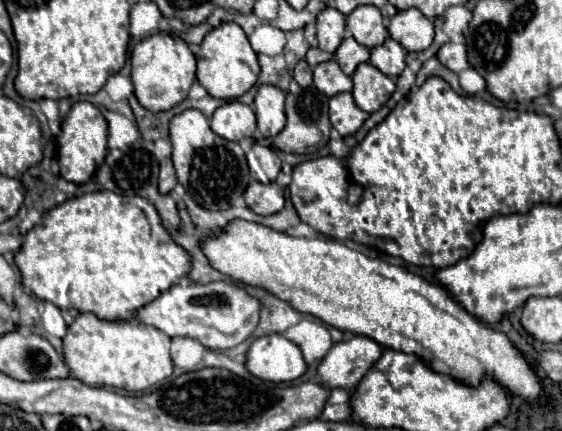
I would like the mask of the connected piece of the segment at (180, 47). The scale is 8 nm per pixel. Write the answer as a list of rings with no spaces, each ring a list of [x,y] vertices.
[[[159,32],[139,40],[131,52],[131,80],[139,104],[151,112],[163,112],[187,98],[195,82],[195,56],[189,46],[173,32]]]

